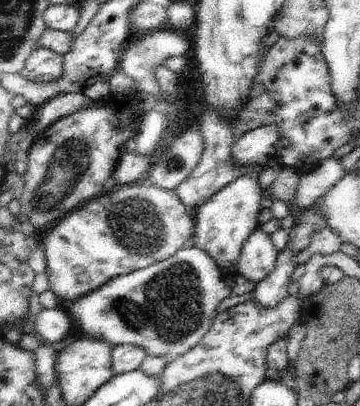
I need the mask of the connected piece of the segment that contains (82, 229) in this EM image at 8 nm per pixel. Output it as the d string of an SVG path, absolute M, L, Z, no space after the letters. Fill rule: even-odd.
M147 181L118 188L119 192L105 192L101 197L89 201L69 216L62 218L57 225L42 234L49 261L47 274L50 288L65 300L79 302L81 298L101 290L105 284L119 276L127 276L173 258L197 234L197 215L184 203L177 191Z

